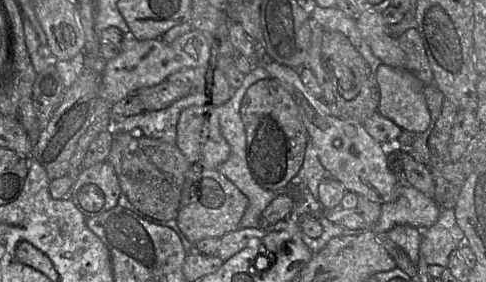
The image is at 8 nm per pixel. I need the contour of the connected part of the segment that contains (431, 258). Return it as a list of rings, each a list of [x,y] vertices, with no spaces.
[[[443,209],[439,219],[421,231],[420,257],[430,265],[448,266],[452,251],[464,244],[465,234],[457,225],[454,209]]]

